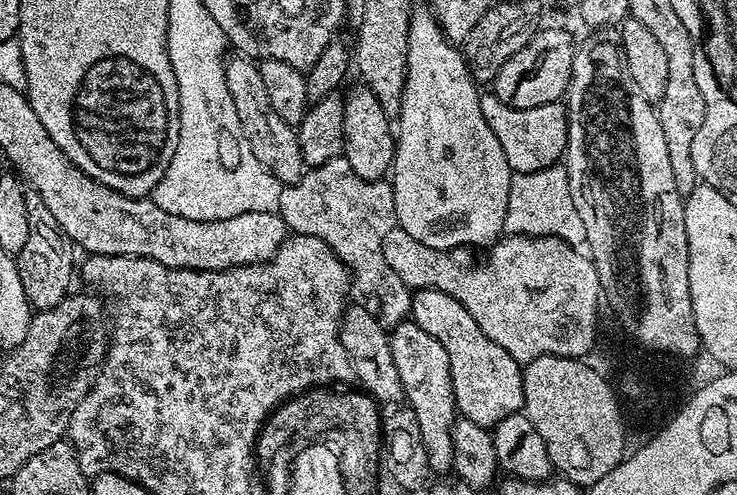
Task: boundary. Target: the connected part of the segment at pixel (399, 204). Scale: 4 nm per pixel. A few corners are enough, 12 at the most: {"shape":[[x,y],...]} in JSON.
{"shape":[[413,11],[390,183],[431,248],[505,231],[513,170],[463,51]]}

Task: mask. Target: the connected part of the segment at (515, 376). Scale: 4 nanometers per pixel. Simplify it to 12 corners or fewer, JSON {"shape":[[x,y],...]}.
{"shape":[[444,292],[411,319],[450,360],[459,415],[489,430],[524,406],[524,373]]}

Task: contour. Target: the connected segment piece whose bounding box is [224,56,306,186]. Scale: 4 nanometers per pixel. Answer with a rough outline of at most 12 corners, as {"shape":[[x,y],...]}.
{"shape":[[259,67],[224,72],[252,153],[281,185],[306,170],[299,133],[274,114]]}

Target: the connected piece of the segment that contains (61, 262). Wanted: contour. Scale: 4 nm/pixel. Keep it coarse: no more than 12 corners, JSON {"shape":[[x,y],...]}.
{"shape":[[25,191],[29,238],[15,257],[33,309],[69,295],[74,253],[50,206]]}

